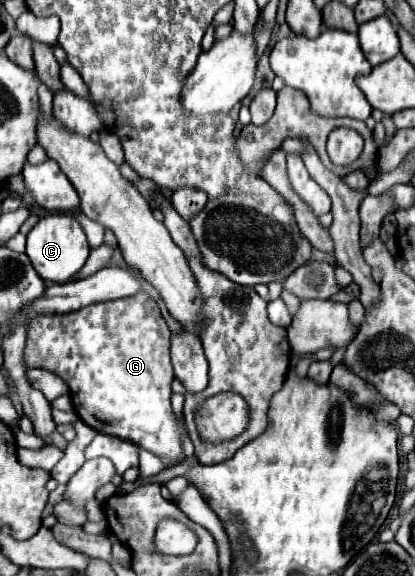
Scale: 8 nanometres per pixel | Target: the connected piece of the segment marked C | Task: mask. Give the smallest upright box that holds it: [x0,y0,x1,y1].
[26,214,90,282]

